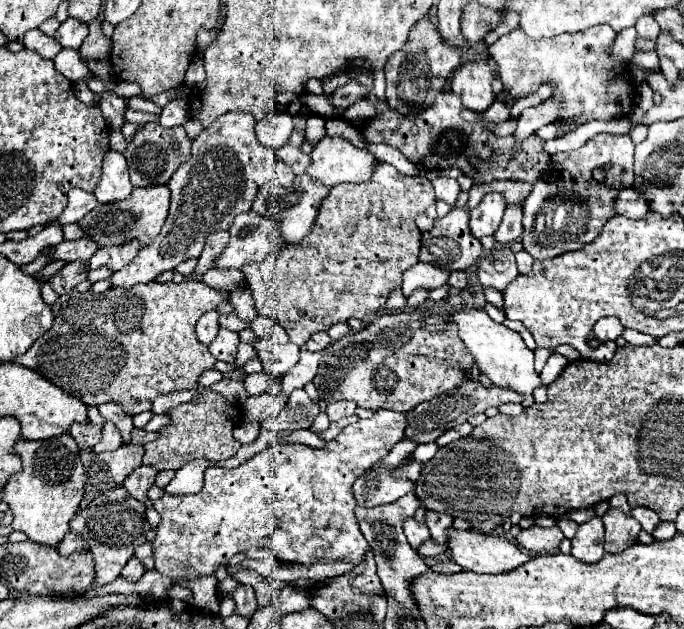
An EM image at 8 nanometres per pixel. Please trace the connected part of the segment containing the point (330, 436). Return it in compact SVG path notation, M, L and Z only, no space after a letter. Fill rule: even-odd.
M352 416L352 418L340 420L340 422L332 422L332 424L330 424L330 428L328 428L326 432L322 432L322 434L320 434L320 438L324 438L324 440L334 440L334 438L342 432L342 428L344 428L346 424L352 424L352 422L356 424L356 422L358 422L358 416Z

